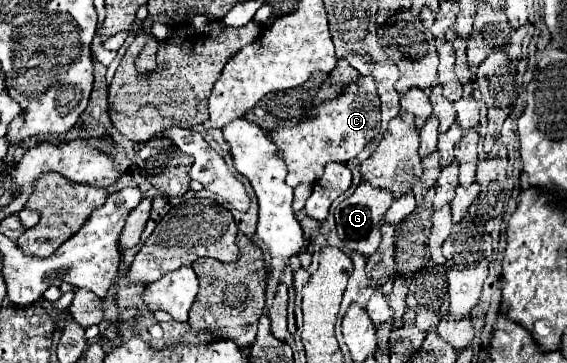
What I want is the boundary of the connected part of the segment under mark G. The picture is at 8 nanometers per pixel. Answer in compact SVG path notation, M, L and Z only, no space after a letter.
M361 182L355 190L353 196L345 198L337 210L335 210L335 222L337 222L337 232L339 238L343 240L343 244L353 250L359 252L363 256L371 256L381 242L381 224L385 218L385 212L389 210L389 206L393 204L393 192L385 190L385 188L375 188L369 182Z

